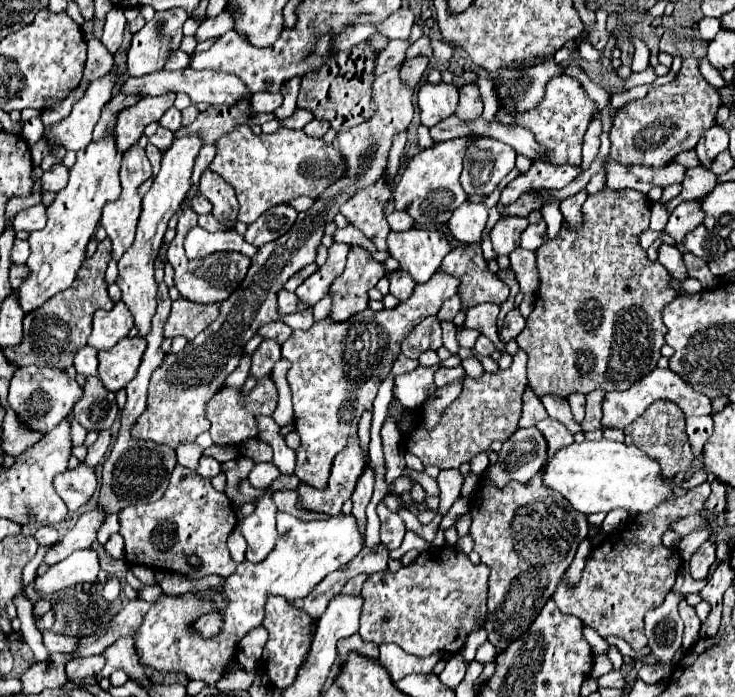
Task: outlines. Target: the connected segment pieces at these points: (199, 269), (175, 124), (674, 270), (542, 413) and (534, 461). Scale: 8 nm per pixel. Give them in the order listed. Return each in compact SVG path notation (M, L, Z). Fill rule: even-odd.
M192 184L192 188L188 190L184 202L182 202L182 210L180 210L180 220L176 226L176 238L170 242L168 246L168 262L174 268L174 284L180 290L180 294L192 302L200 302L200 304L208 304L208 302L224 302L236 288L238 284L244 280L248 268L250 268L250 258L242 256L242 254L210 254L206 258L198 258L198 260L188 260L186 252L184 252L184 240L186 234L198 226L198 214L190 208L190 200L198 194L196 184Z
M172 108L172 110L168 110L168 112L166 112L166 116L160 120L160 124L162 124L162 126L166 126L166 128L170 128L172 132L180 128L180 122L182 122L182 114L180 114L178 110L174 110L174 108Z
M662 244L658 248L658 262L662 262L676 280L682 282L686 278L686 268L684 268L684 262L682 262L682 254L676 246Z
M526 386L526 392L524 392L524 414L522 414L522 426L536 426L542 418L546 418L546 408L542 406L540 398L534 396L532 388Z
M520 428L518 432L514 432L514 436L510 440L506 440L506 444L502 444L498 462L494 466L490 466L486 472L488 472L488 478L492 480L492 484L498 484L498 488L502 488L502 484L508 484L508 480L520 480L520 482L530 480L544 464L546 464L544 436L536 428Z

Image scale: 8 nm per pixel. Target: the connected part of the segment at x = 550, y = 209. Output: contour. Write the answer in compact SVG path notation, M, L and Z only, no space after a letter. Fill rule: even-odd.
M550 202L550 204L544 204L542 206L542 216L548 224L548 238L556 238L560 228L562 228L562 214L558 210L558 202Z

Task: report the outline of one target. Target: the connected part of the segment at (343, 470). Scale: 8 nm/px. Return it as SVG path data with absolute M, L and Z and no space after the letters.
M358 440L340 452L334 458L334 466L328 478L328 486L324 490L312 488L310 484L298 484L298 508L304 512L324 512L324 514L340 514L342 504L352 496L354 484L366 466L364 452L358 446Z

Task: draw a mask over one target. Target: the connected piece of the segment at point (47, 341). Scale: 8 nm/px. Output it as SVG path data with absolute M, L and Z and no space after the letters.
M106 238L104 242L98 244L98 250L94 252L92 258L86 258L82 268L78 270L78 276L70 288L64 292L58 292L50 300L46 300L40 308L28 312L24 316L24 338L20 344L2 348L6 360L16 366L48 366L48 368L58 368L66 370L72 366L72 360L80 348L86 346L86 340L92 332L92 316L98 310L98 290L100 290L100 308L110 310L114 304L108 296L108 286L104 282L104 272L110 262L110 240Z

